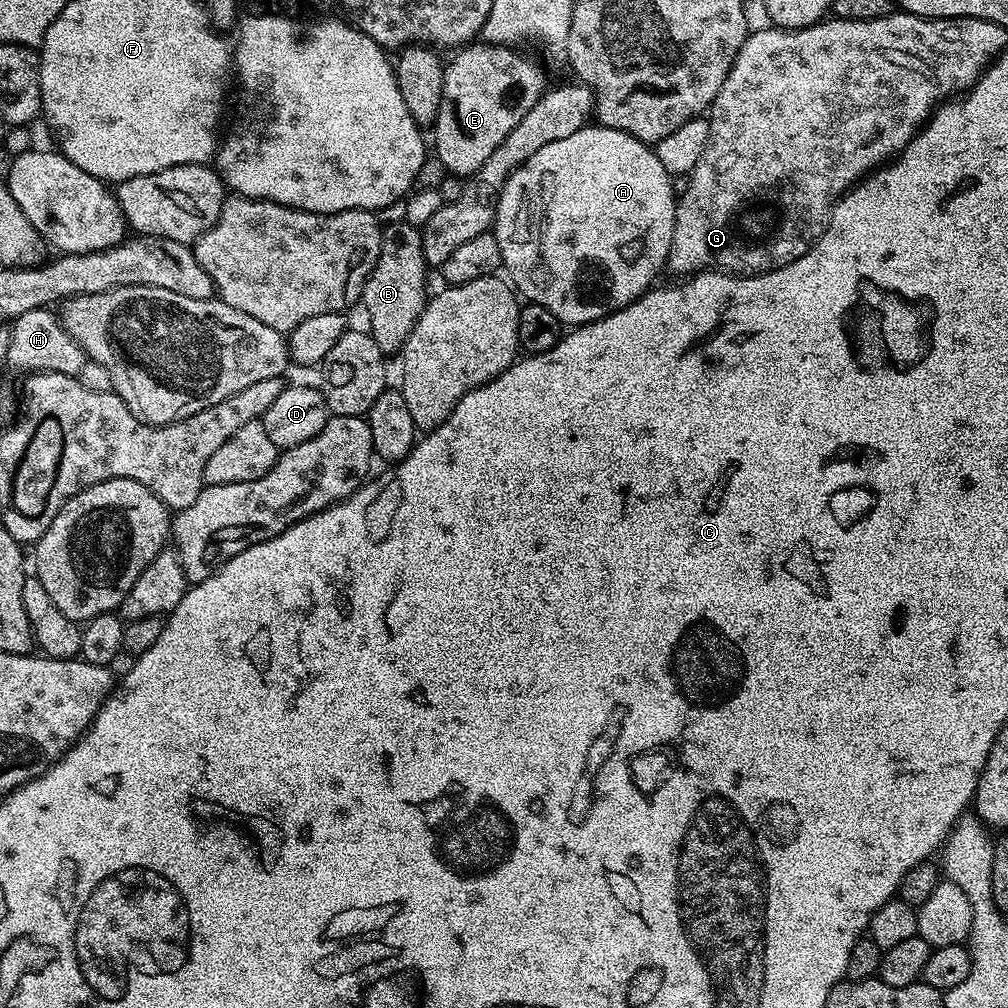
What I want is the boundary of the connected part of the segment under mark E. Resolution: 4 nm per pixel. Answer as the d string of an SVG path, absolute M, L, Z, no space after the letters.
M472 42L461 47L451 61L447 61L444 70L444 85L442 86L442 106L438 110L438 118L434 125L436 131L436 150L434 156L443 162L447 171L453 176L467 178L498 150L502 138L526 118L530 106L538 102L538 98L546 90L544 72L528 56L523 56L520 50L503 44L487 42Z

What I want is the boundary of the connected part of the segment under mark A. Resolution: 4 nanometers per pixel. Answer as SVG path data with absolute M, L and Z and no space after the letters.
M585 126L559 142L550 142L550 146L542 146L538 154L531 156L520 168L512 171L512 177L505 182L500 192L500 201L496 207L496 223L494 235L498 238L500 262L507 279L514 285L515 291L525 301L546 306L550 314L558 317L561 325L579 326L601 320L620 308L625 308L630 302L644 295L653 287L656 275L659 274L668 262L670 242L674 238L674 218L676 217L676 201L678 197L672 189L672 177L668 175L666 166L658 162L655 147L643 144L638 138L626 134L622 130L602 128L599 126Z

